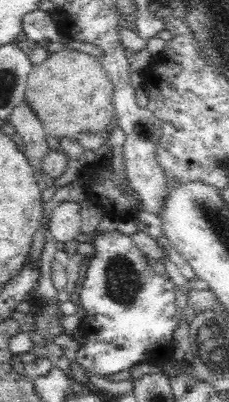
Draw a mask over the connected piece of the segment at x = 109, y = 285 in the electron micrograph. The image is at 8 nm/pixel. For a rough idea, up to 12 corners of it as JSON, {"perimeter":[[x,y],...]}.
{"perimeter":[[129,234],[93,241],[74,360],[124,376],[173,358],[175,287]]}

